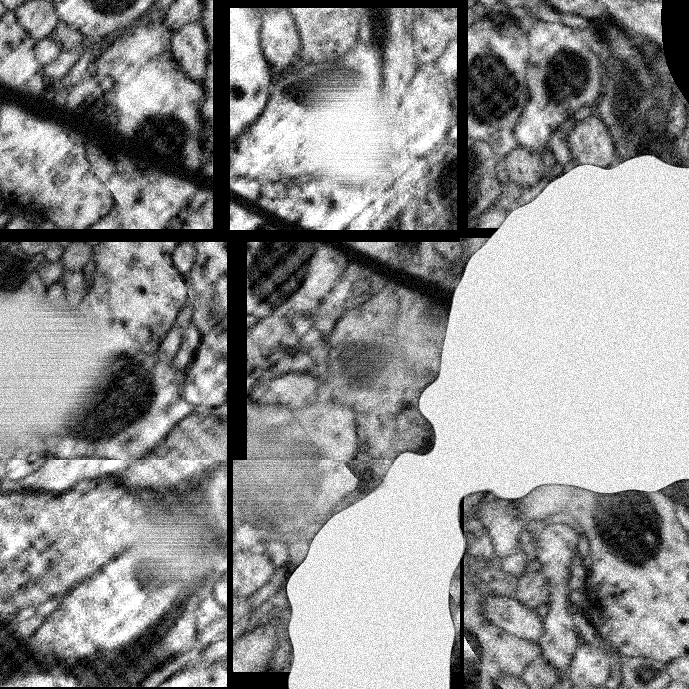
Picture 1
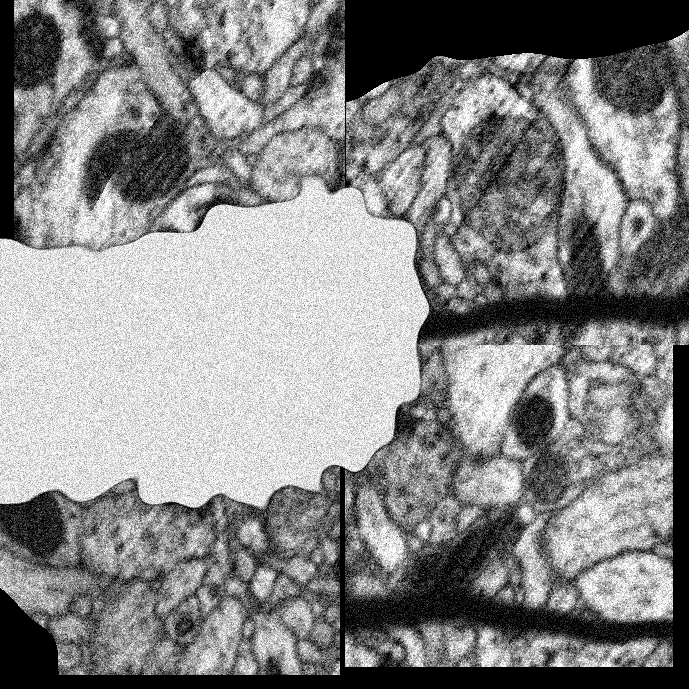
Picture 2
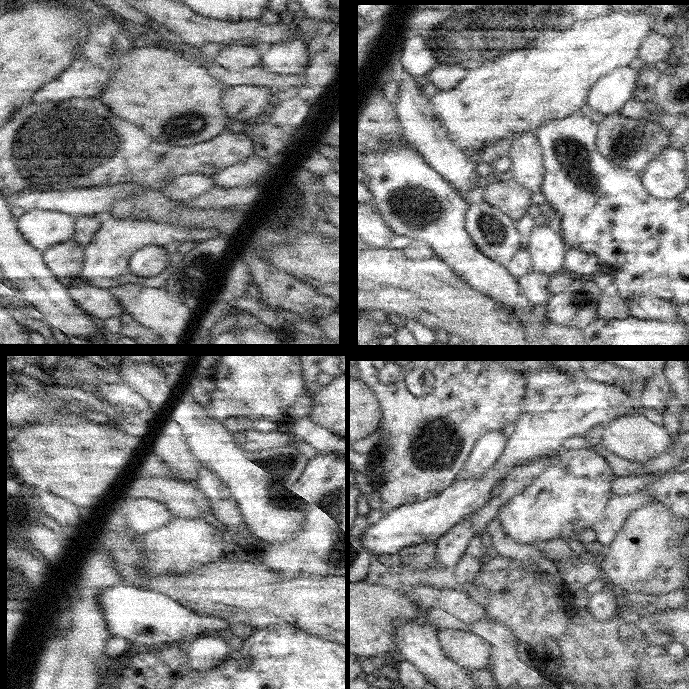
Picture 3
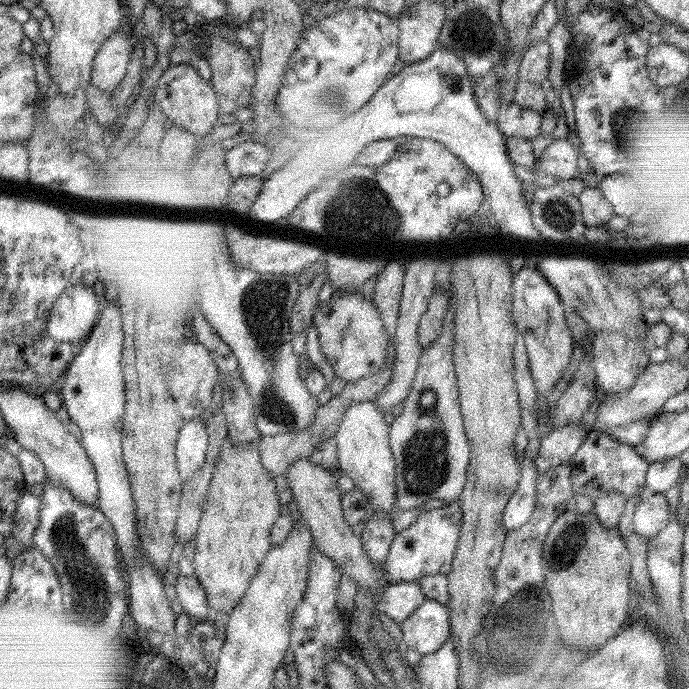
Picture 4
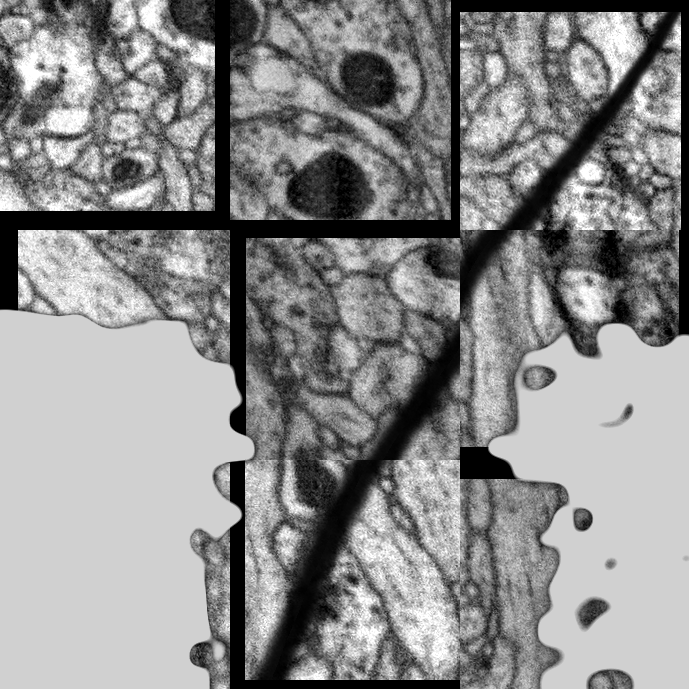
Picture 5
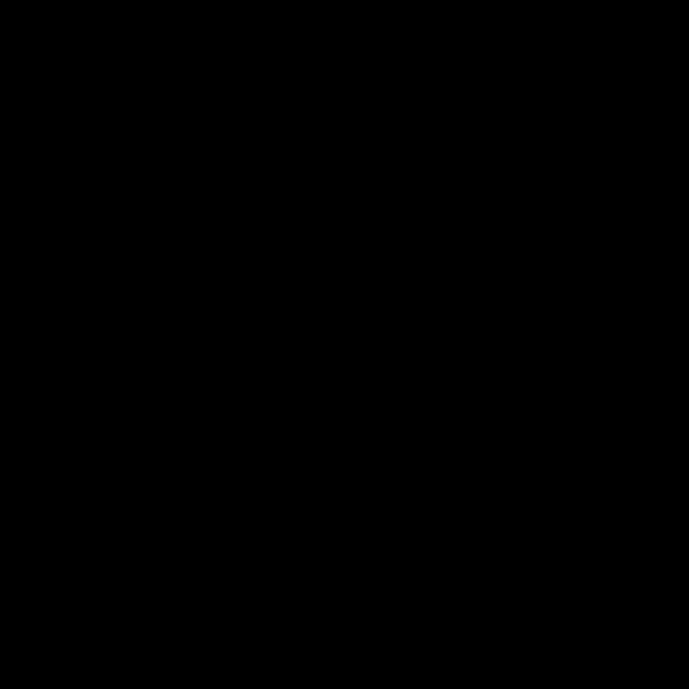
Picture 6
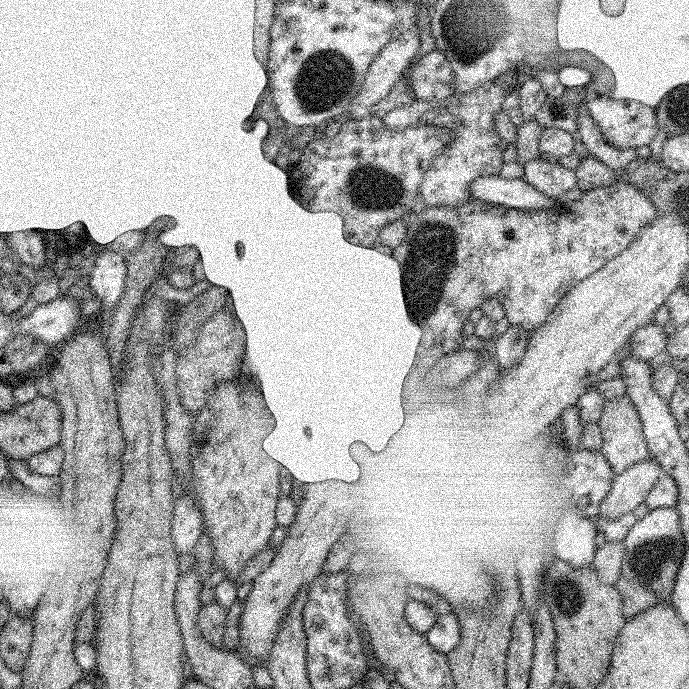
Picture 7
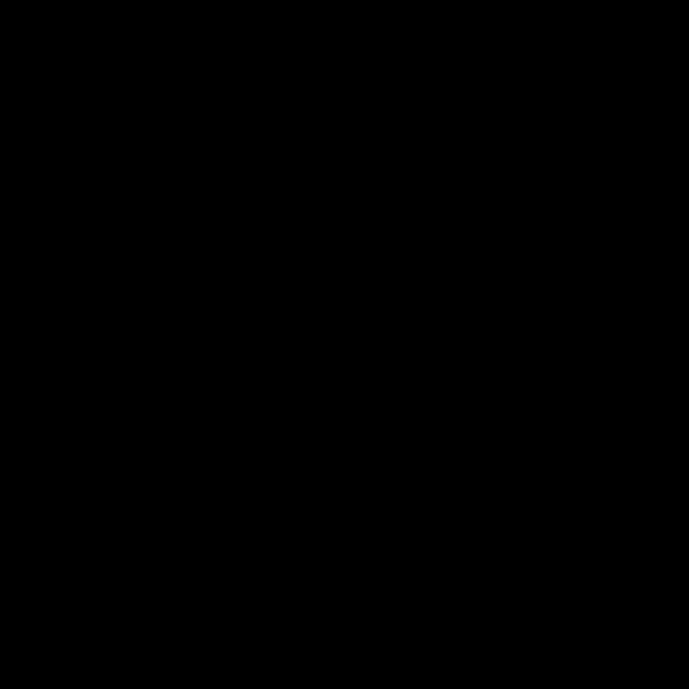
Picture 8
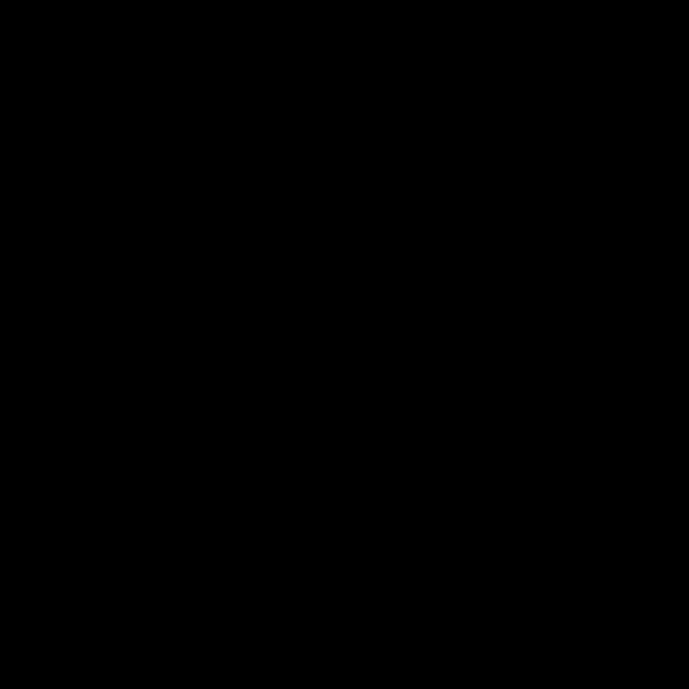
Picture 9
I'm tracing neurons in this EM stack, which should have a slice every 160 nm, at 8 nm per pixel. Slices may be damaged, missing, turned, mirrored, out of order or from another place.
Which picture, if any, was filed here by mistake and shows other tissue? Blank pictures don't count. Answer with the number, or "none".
1

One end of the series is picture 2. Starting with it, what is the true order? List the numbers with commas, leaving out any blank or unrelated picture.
2, 3, 4, 5, 7

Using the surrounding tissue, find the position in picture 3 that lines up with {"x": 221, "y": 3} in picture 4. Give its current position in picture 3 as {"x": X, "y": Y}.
{"x": 583, "y": 640}

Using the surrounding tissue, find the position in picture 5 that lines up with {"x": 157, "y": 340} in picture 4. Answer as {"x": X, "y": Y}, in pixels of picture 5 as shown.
{"x": 491, "y": 324}

